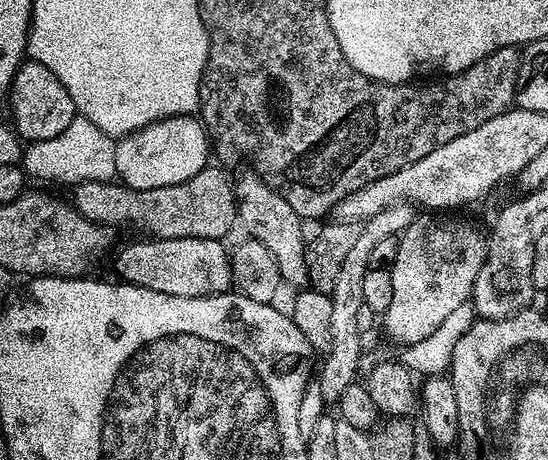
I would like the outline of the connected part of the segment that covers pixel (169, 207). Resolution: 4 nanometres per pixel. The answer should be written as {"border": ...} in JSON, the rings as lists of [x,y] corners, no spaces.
{"border":[[[215,164],[199,170],[182,184],[170,184],[166,188],[131,190],[119,181],[78,182],[70,201],[86,220],[99,222],[101,226],[137,226],[145,235],[153,238],[218,238],[227,239],[232,225],[238,222],[238,203],[233,179],[227,178]]]}

